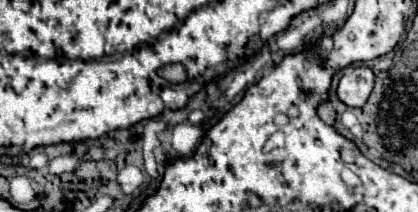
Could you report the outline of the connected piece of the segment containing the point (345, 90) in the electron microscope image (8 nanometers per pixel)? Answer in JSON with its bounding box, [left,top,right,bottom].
[337,66,375,106]

